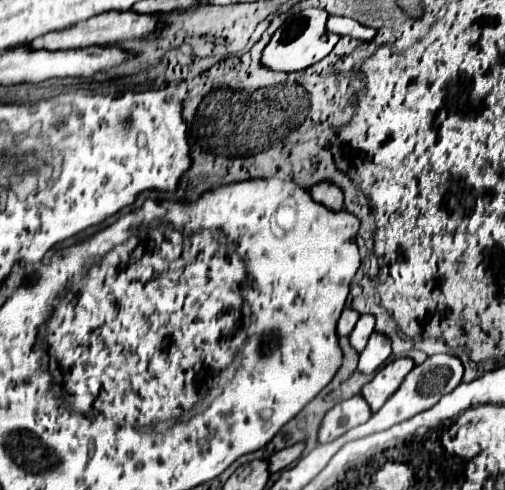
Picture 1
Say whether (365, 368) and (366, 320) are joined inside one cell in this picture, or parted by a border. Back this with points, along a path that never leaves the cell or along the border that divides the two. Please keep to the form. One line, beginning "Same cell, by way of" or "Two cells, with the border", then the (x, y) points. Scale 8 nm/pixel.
Two cells, with the border (358, 356), (364, 351), (364, 348), (366, 347), (366, 344), (368, 343), (370, 336), (375, 331)

